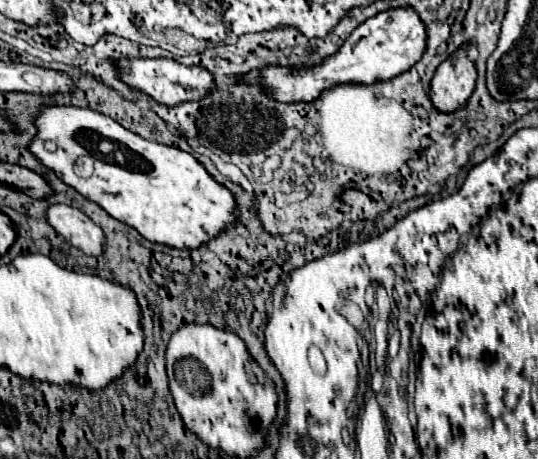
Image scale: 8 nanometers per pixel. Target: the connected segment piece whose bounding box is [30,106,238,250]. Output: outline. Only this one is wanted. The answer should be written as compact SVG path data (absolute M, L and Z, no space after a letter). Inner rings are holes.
M44 108L36 118L36 126L38 134L30 146L32 154L44 166L52 168L64 184L94 200L116 220L136 228L150 242L194 250L216 238L228 226L238 224L232 192L216 182L192 154L176 146L150 142L88 108ZM48 142L56 144L54 150L46 148ZM82 156L94 162L90 178L80 178L74 172L74 164Z

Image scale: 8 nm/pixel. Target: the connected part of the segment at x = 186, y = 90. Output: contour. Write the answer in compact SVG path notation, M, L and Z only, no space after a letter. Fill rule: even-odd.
M136 58L136 60L118 60L118 70L122 72L122 80L128 82L132 88L138 88L158 102L166 106L176 106L186 100L200 100L206 92L214 88L214 80L210 72L204 68L188 68L184 64L178 64L172 58Z

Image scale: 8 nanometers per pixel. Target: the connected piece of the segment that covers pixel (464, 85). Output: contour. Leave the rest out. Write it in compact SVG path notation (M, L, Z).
M462 44L436 70L430 98L442 112L454 112L466 104L476 86L476 66L466 56L468 44Z

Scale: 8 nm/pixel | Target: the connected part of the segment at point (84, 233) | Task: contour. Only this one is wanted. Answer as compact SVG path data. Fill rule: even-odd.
M52 204L48 208L48 222L66 242L80 248L84 254L100 256L104 252L104 230L82 210L66 204Z

